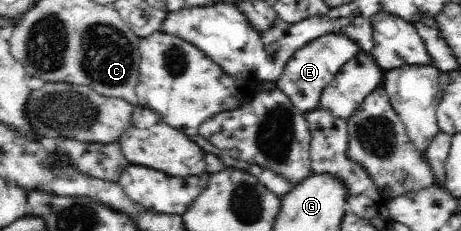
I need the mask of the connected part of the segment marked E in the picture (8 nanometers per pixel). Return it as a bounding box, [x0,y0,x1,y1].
[277,32,364,113]

